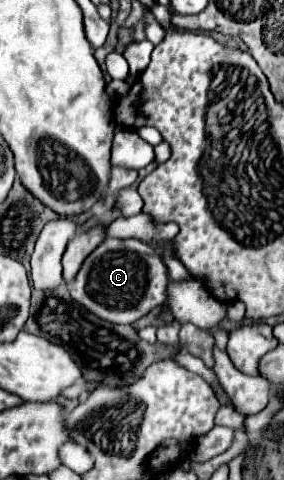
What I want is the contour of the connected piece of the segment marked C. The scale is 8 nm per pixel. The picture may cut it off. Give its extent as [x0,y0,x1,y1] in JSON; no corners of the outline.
[71,241,167,323]

